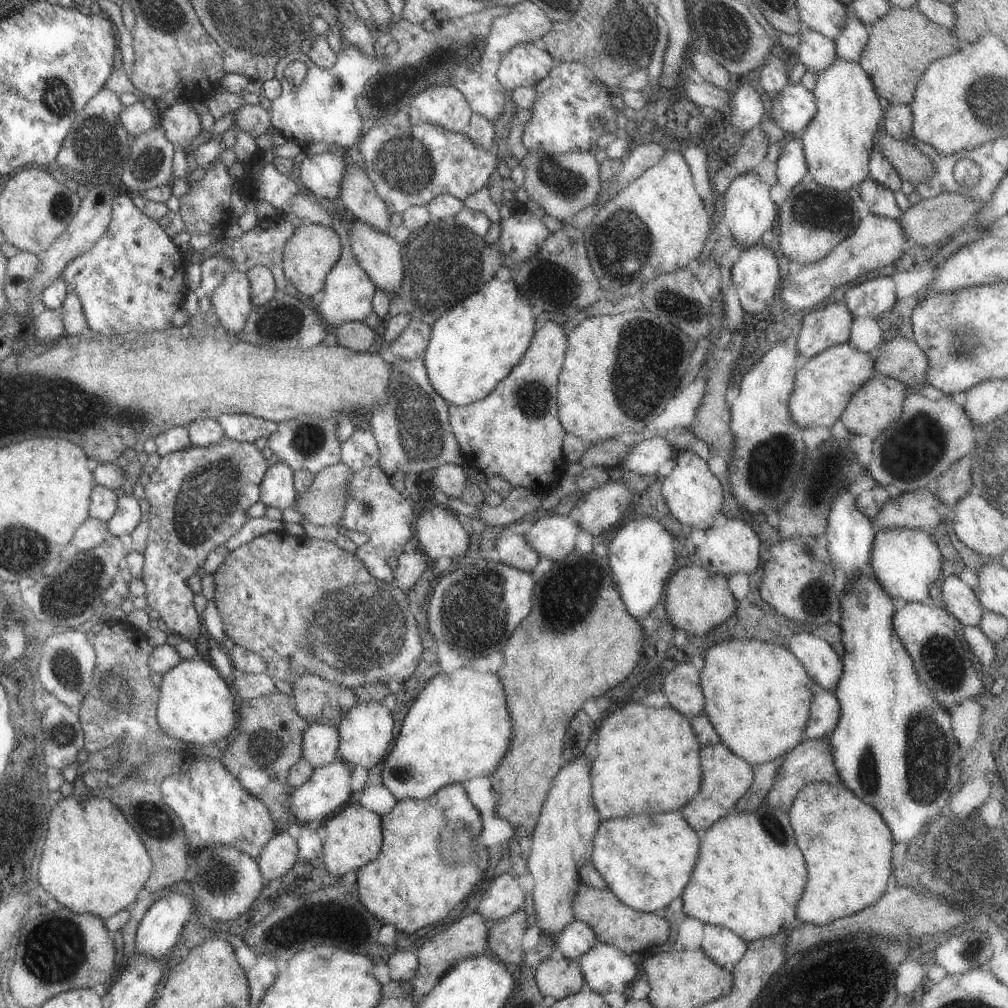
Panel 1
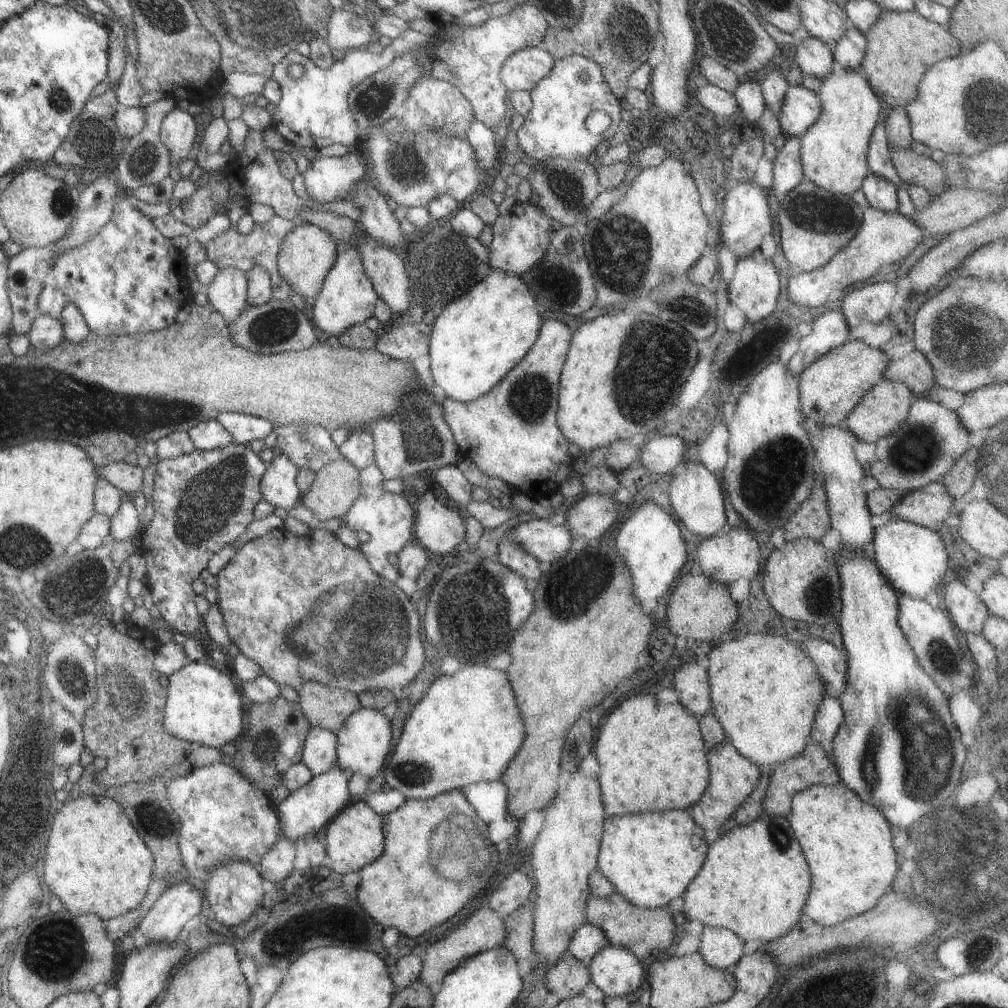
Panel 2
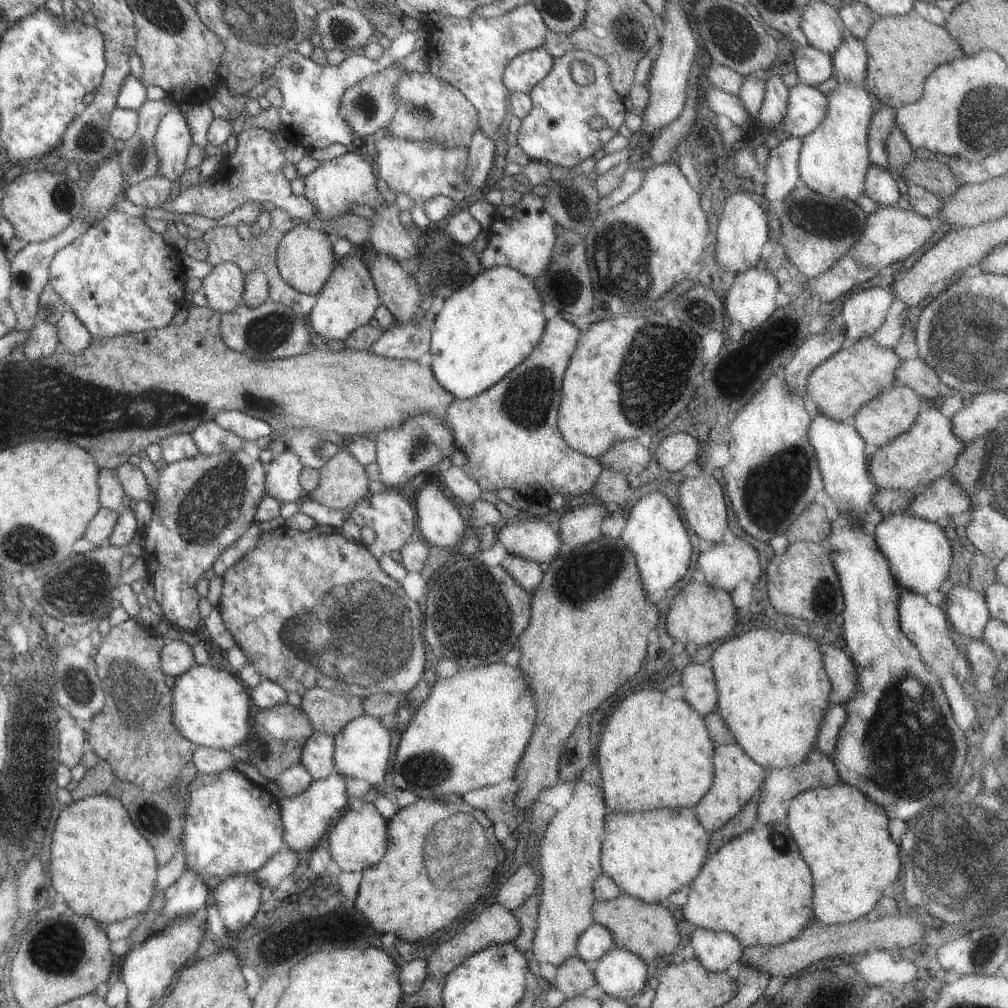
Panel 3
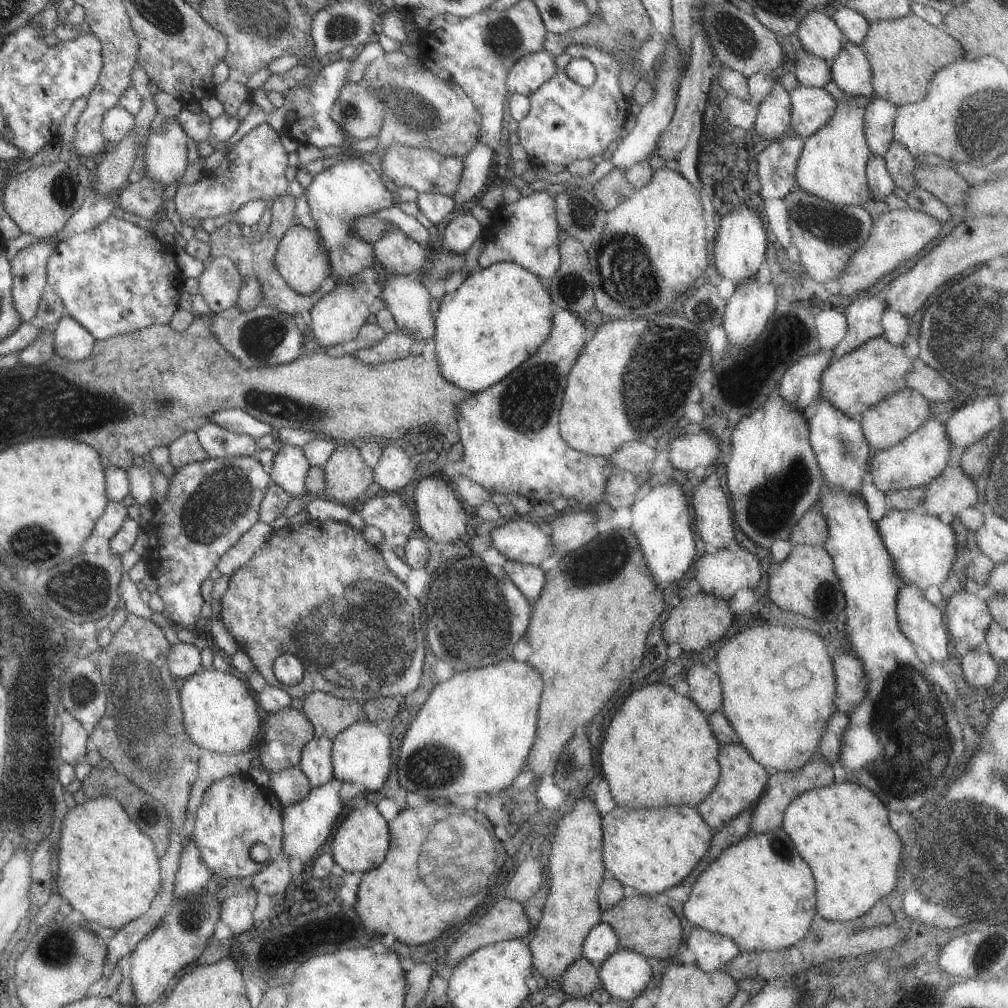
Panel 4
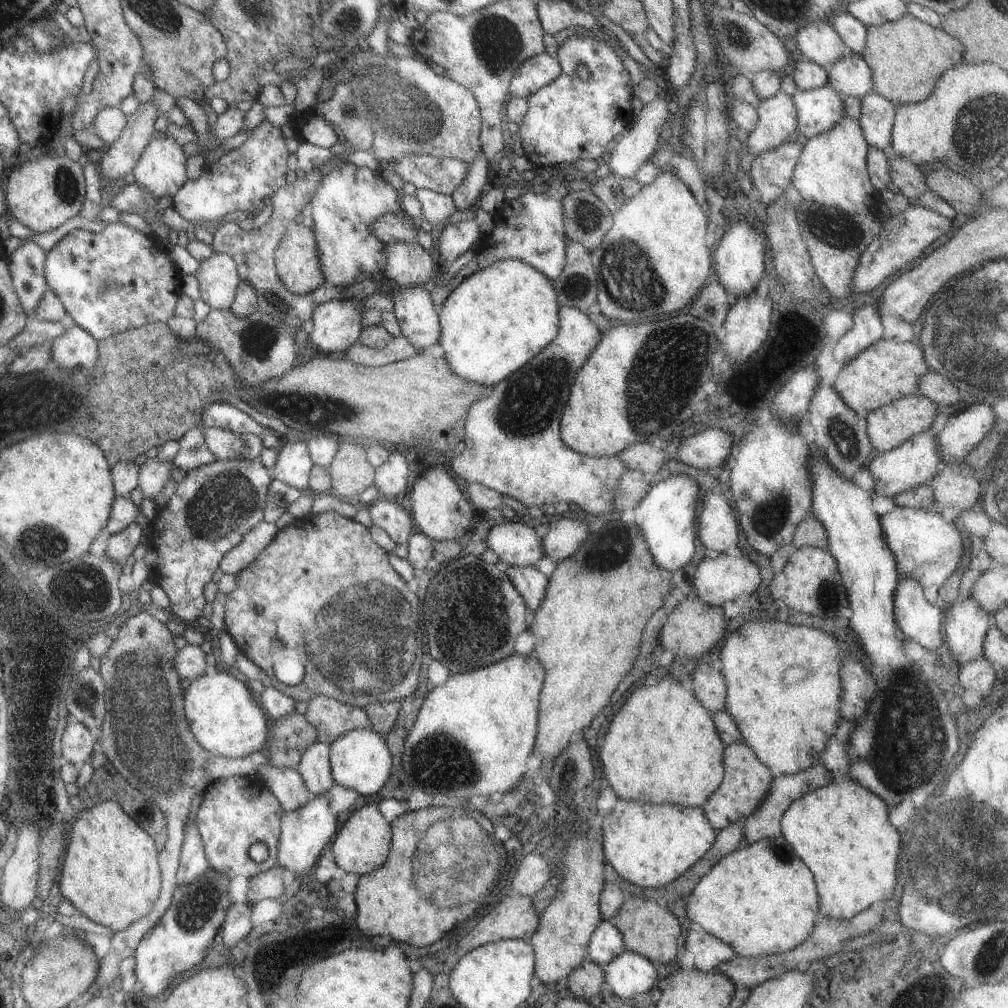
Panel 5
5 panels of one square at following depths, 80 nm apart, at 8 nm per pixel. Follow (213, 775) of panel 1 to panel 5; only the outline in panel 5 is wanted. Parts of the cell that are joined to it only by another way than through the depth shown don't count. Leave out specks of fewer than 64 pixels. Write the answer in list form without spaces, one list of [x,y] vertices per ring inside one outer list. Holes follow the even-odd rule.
[[[253,776],[223,777],[211,780],[200,797],[201,802],[194,812],[194,819],[211,869],[223,872],[228,878],[235,875],[250,878],[276,864],[276,846],[283,810],[266,785],[256,781]],[[253,842],[265,844],[265,860],[254,862],[249,859],[247,850]]]

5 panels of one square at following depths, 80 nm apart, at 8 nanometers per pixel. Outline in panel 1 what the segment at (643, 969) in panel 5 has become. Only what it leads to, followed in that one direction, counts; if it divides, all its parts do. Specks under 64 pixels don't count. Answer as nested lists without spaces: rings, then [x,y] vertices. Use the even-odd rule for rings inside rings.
[[[602,942],[595,943],[577,960],[583,982],[600,995],[611,991],[623,992],[637,976],[633,957],[622,950]]]

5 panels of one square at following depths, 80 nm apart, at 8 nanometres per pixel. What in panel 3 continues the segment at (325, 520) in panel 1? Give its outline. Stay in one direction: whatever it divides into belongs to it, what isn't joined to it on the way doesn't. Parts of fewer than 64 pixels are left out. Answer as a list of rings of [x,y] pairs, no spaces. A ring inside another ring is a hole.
[[[338,449],[318,468],[318,483],[309,496],[310,500],[317,504],[347,514],[348,510],[369,492],[367,486],[369,482],[364,466],[345,449]]]

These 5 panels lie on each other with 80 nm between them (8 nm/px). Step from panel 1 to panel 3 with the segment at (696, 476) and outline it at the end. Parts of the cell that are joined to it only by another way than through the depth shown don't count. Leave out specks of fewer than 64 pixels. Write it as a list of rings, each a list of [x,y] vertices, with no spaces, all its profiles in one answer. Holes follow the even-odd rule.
[[[702,473],[696,478],[686,477],[677,488],[677,506],[683,512],[683,520],[687,520],[689,530],[712,545],[723,542],[721,538],[727,528],[727,510],[721,489],[721,484],[713,476],[707,477]]]

